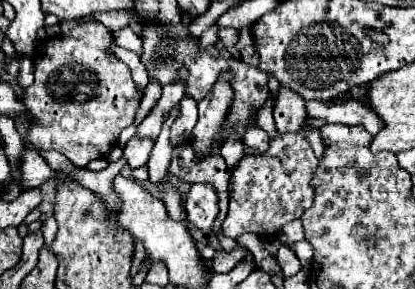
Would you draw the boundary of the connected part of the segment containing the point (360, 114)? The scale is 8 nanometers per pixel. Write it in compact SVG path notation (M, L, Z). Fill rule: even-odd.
M356 99L346 101L312 101L306 103L306 113L310 117L322 119L326 123L342 123L342 125L362 125L370 135L376 135L382 129L382 121L374 115L372 109L364 107Z

